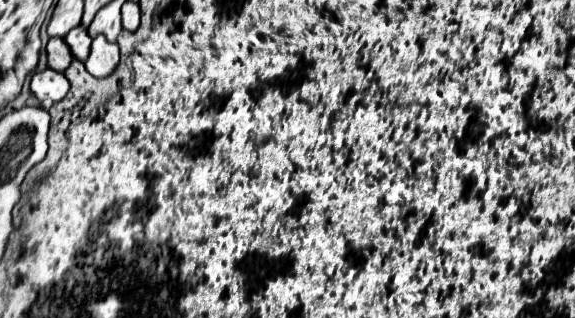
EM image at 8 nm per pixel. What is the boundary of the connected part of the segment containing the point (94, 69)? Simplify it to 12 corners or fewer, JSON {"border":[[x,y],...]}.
{"border":[[97,36],[85,68],[107,78],[119,64],[119,46]]}

